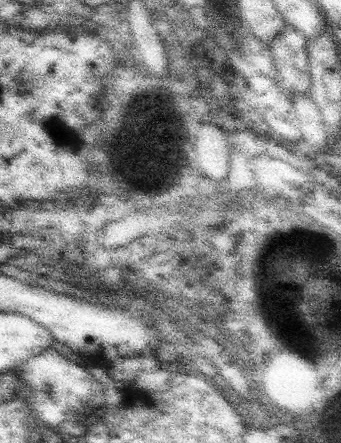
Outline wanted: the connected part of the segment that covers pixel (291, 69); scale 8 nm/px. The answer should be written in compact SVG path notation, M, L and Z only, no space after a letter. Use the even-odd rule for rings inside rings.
M285 24L283 30L269 44L271 62L277 74L289 88L297 92L307 92L311 88L307 50L305 50L307 42L309 40L299 30L295 30L291 24Z

